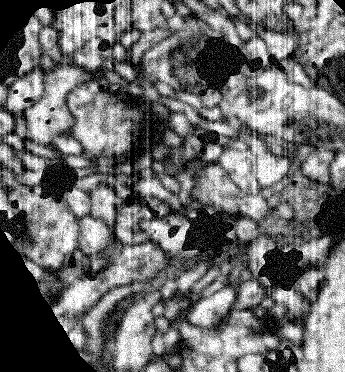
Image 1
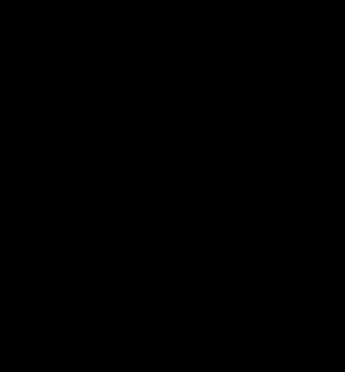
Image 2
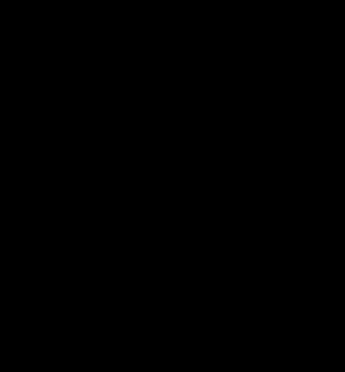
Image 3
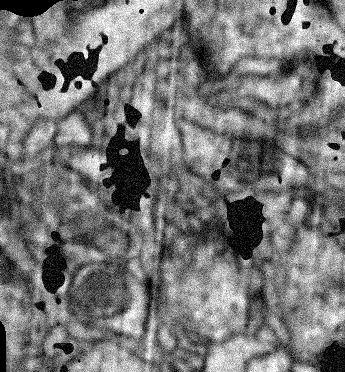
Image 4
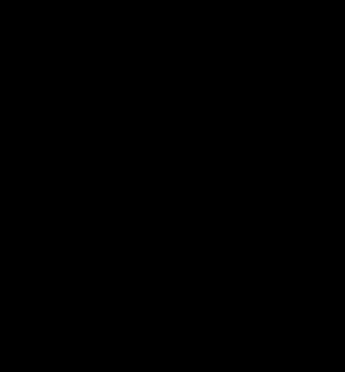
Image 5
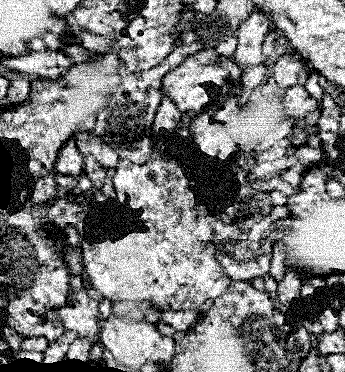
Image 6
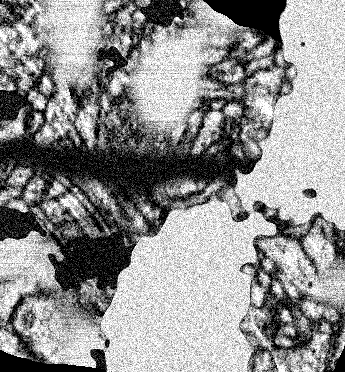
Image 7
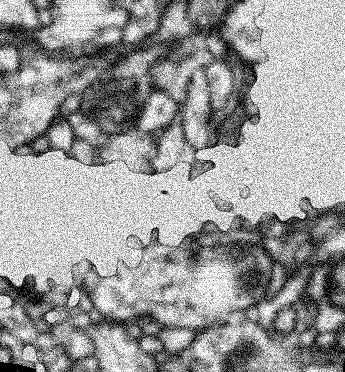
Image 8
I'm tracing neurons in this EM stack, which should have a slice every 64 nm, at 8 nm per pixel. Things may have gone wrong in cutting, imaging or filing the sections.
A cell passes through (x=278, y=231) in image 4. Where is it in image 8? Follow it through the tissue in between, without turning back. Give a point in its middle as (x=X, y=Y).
(x=81, y=150)

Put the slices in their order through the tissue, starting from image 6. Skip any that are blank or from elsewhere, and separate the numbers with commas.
6, 8, 4, 1, 7

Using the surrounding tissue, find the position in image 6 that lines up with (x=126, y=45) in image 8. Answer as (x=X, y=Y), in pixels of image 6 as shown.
(x=128, y=69)

